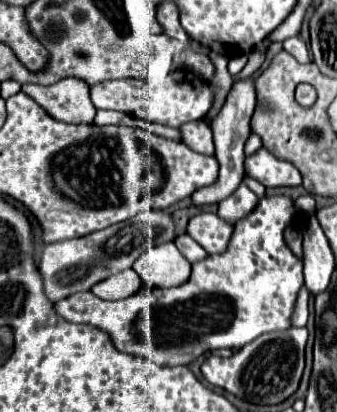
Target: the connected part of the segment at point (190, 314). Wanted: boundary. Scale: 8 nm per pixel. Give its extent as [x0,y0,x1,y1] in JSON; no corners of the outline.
[53,196,303,366]

